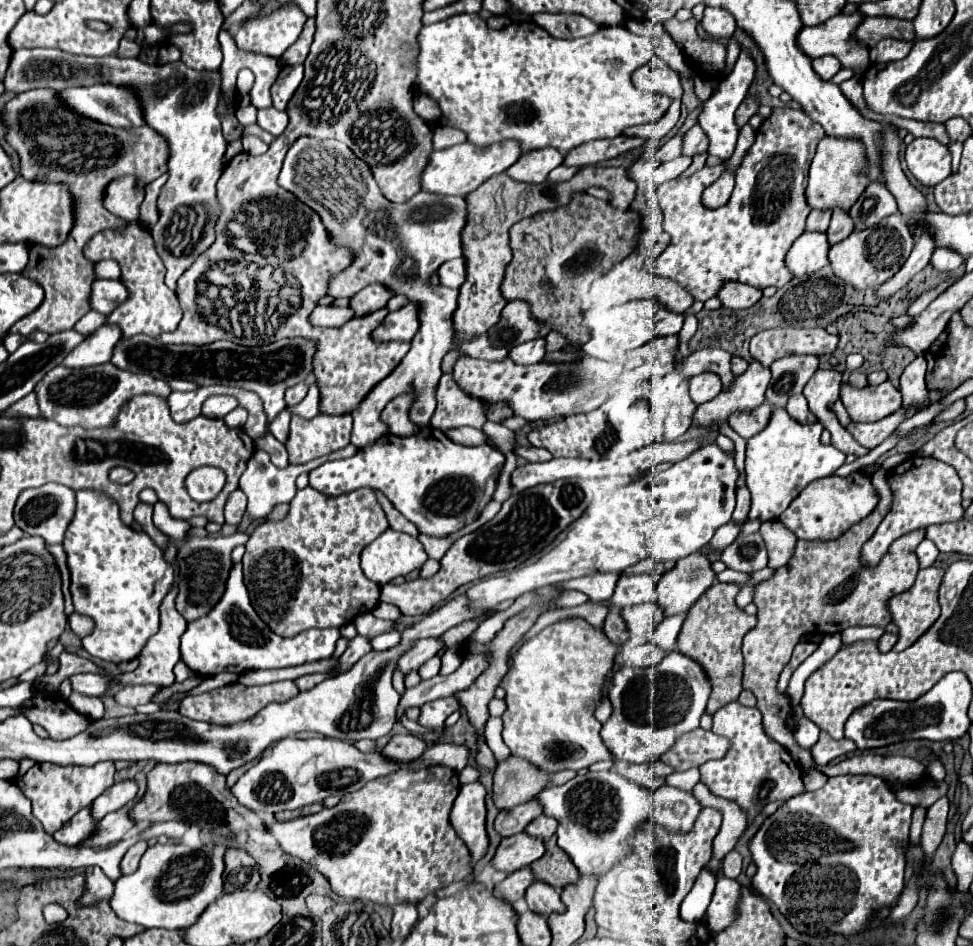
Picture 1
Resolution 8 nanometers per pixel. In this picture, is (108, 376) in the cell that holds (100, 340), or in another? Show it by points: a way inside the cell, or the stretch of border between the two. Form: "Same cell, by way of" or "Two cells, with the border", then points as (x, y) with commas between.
Two cells, with the border (61, 365), (70, 368), (80, 369), (90, 366), (107, 364), (109, 361), (111, 361)

